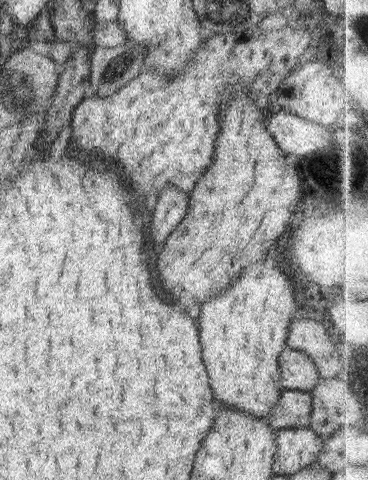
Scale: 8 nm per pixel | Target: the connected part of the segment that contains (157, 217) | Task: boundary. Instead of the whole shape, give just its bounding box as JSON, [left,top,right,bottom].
[151,187,188,246]

